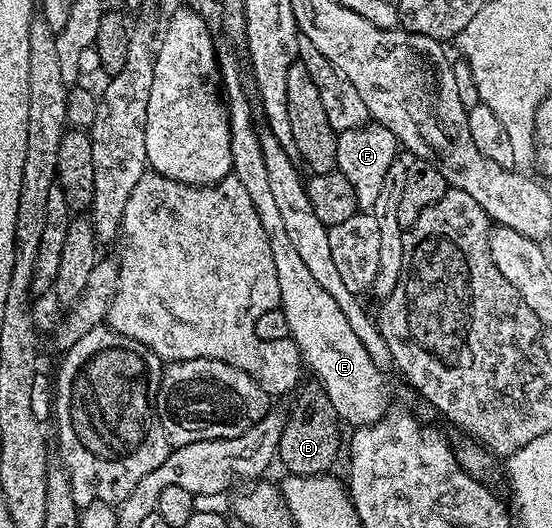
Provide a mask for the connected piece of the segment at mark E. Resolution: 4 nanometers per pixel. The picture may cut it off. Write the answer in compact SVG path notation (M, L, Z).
M224 53L219 55L218 70L226 91L232 168L235 177L246 188L258 212L258 220L262 220L262 228L268 237L270 252L274 256L274 272L278 272L279 309L283 310L286 320L290 320L290 337L300 350L303 365L312 369L313 376L317 378L313 379L326 392L330 404L334 404L334 412L341 423L348 425L349 422L349 427L355 428L379 422L390 409L384 374L376 367L379 366L377 359L372 358L370 352L366 352L362 340L358 340L350 320L346 320L346 312L342 312L334 296L330 296L330 292L326 292L318 284L318 280L310 276L310 268L306 268L306 263L298 257L294 244L290 244L290 236L286 236L285 224L266 180L266 164L262 161L258 126L252 123L252 106L244 95L240 70L236 67L235 60Z

